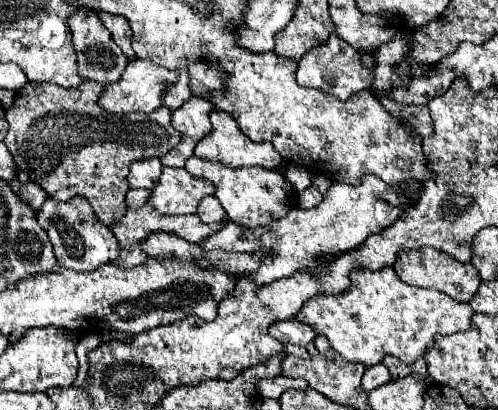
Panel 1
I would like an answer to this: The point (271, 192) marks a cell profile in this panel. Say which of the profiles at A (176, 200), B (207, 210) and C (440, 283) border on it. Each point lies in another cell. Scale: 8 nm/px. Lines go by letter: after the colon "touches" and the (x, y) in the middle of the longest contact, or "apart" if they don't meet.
A: touches (202, 178)
B: touches (221, 205)
C: apart

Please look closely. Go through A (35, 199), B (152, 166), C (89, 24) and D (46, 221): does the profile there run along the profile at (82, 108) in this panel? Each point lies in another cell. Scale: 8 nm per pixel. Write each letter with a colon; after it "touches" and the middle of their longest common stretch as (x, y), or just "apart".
A: touches (38, 184)
B: touches (130, 165)
C: touches (94, 81)
D: touches (88, 202)

